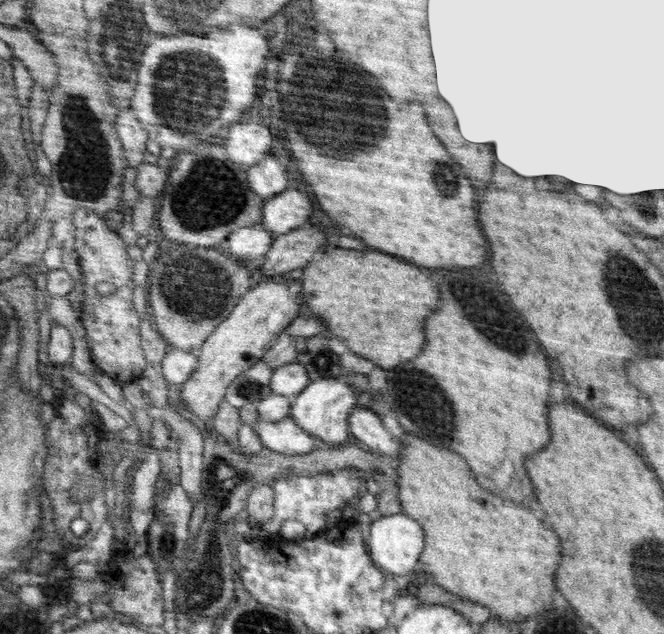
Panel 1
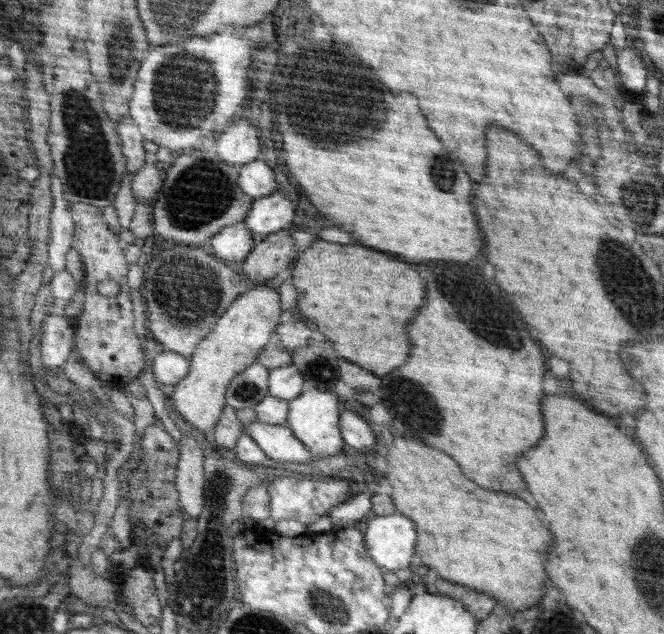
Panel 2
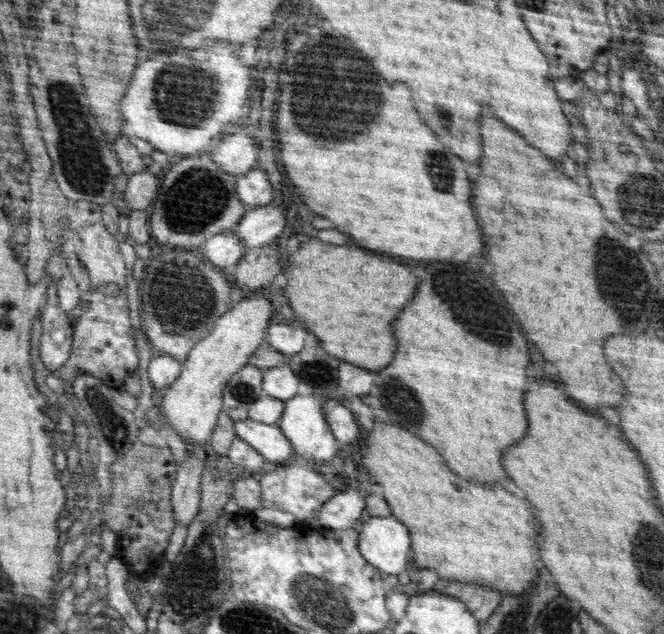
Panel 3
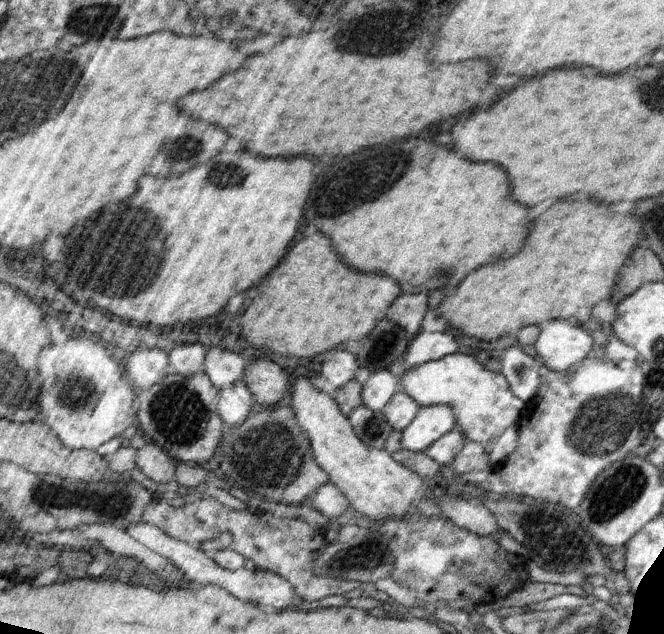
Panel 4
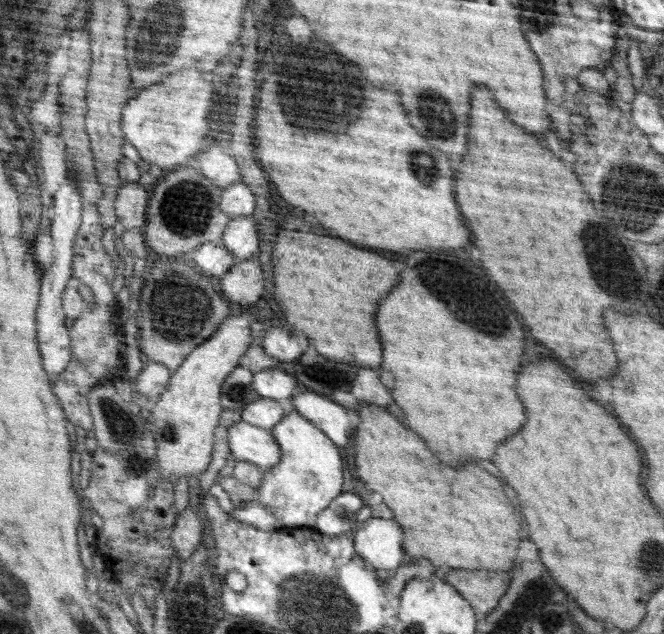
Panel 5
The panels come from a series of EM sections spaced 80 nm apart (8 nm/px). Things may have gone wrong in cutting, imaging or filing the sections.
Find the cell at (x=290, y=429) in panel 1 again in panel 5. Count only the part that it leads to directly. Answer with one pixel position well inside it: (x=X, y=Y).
(x=249, y=443)

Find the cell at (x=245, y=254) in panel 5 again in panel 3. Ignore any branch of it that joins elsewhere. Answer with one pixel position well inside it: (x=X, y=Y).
(x=260, y=227)

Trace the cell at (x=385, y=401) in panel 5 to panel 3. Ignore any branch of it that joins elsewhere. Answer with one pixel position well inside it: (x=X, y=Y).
(x=353, y=382)

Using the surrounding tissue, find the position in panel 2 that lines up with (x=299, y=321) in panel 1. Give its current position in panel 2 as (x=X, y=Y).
(x=294, y=320)

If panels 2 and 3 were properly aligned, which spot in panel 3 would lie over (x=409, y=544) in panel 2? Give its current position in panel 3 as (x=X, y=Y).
(x=409, y=547)

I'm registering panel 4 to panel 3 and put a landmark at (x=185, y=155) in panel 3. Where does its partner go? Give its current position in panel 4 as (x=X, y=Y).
(x=130, y=404)

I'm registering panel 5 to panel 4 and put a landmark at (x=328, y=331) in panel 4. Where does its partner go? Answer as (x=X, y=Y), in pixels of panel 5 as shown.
(x=317, y=318)

